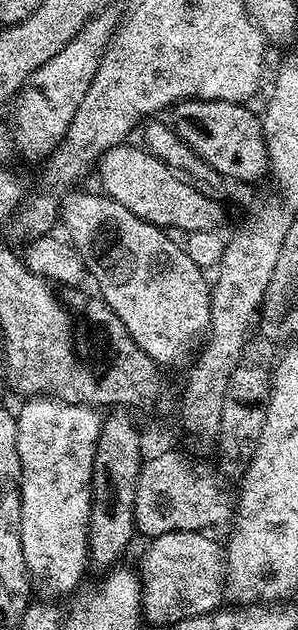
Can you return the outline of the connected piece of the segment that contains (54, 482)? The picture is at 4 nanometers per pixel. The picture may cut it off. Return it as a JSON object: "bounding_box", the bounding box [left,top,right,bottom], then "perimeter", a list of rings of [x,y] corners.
{"bounding_box":[16,398,102,600],"perimeter":[[[32,398],[21,403],[23,406],[16,410],[18,427],[16,428],[16,448],[20,456],[20,468],[22,469],[22,523],[20,524],[20,536],[22,537],[22,551],[24,552],[24,564],[26,571],[30,574],[33,589],[38,590],[43,599],[58,600],[61,594],[73,595],[79,589],[78,581],[82,573],[88,570],[88,559],[90,550],[88,548],[88,524],[90,523],[90,485],[92,484],[92,464],[96,456],[96,444],[100,436],[102,418],[99,411],[92,406],[77,406],[60,402],[56,398]]]}

